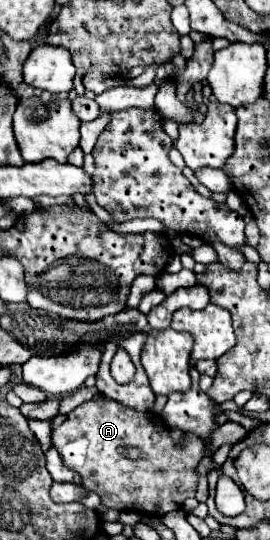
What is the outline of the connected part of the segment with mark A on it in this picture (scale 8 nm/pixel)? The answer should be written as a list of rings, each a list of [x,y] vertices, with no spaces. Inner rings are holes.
[[[102,394],[74,408],[66,416],[66,420],[56,430],[52,430],[52,446],[62,456],[64,466],[76,470],[82,476],[82,486],[96,492],[102,498],[104,506],[156,516],[178,510],[186,498],[196,496],[198,476],[194,474],[194,462],[202,458],[202,442],[198,442],[198,438],[194,438],[192,434],[184,434],[184,438],[186,444],[182,450],[178,450],[170,438],[170,430],[166,430],[166,424],[158,414],[132,410]]]

